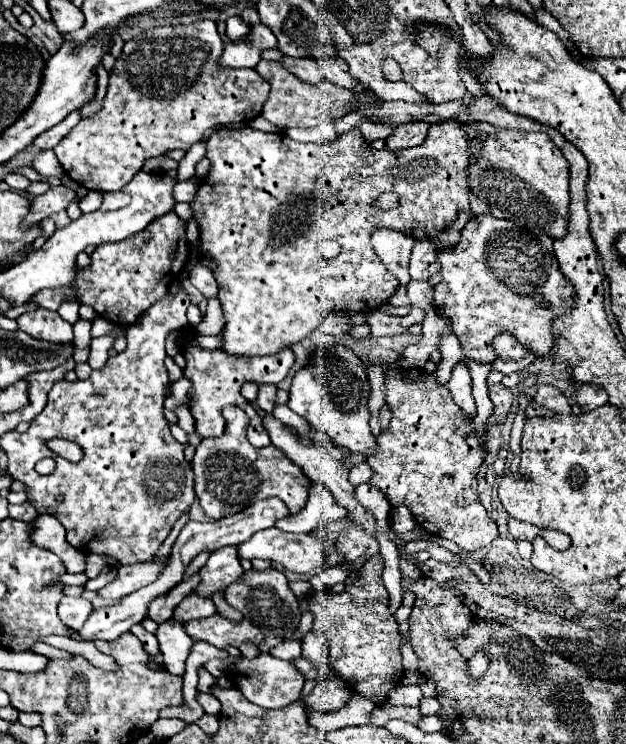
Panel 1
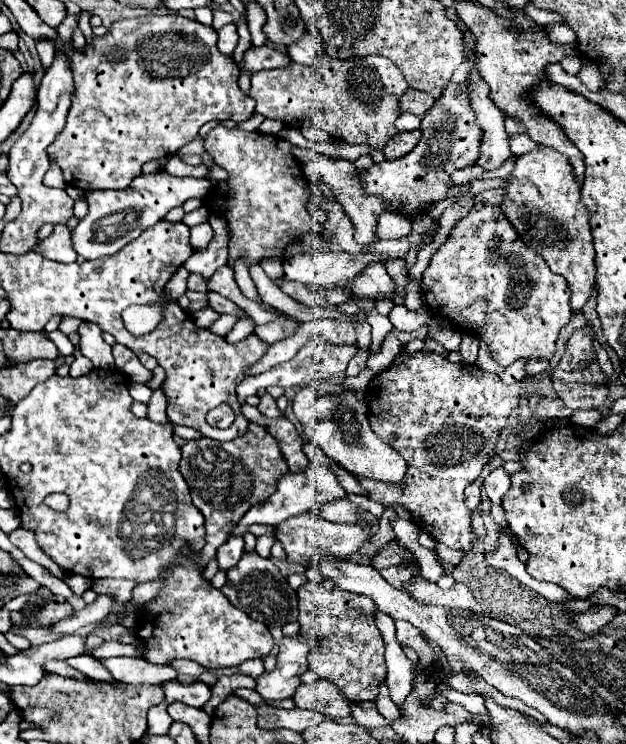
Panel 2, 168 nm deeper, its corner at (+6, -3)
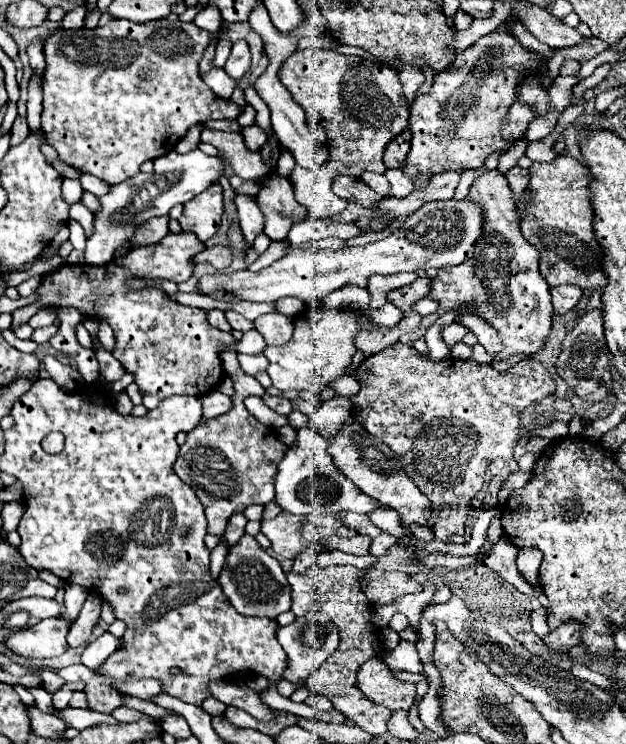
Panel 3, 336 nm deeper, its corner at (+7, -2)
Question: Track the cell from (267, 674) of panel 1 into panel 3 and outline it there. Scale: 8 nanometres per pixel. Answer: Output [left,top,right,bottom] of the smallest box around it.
[277,611,339,683]

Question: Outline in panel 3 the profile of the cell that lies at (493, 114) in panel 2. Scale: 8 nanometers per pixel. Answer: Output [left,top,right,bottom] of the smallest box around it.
[427,169,555,361]

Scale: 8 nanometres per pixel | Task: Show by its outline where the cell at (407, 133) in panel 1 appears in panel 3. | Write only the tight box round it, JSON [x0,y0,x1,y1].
[383,129,411,169]

